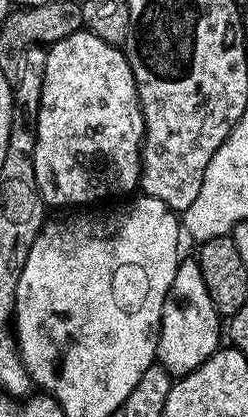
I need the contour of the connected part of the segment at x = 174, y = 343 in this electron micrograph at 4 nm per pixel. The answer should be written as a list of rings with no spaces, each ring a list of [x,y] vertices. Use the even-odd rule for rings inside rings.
[[[185,257],[174,272],[174,284],[170,284],[168,299],[164,301],[156,362],[173,376],[189,374],[217,350],[221,345],[220,338],[222,342],[222,318],[216,313],[210,292],[206,292],[200,263],[195,257]]]

